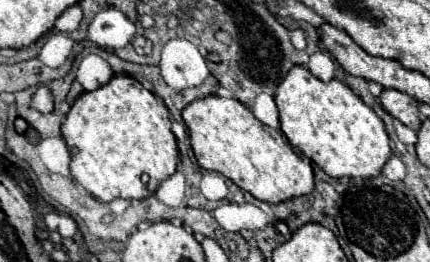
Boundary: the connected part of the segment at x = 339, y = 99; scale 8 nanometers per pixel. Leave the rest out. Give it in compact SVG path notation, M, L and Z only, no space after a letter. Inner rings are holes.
M292 67L274 99L286 139L330 177L376 177L392 155L382 119L338 79L324 83L306 67Z

